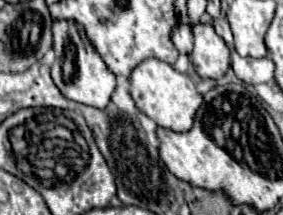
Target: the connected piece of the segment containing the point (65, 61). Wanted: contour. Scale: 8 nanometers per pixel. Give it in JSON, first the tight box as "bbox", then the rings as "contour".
{"bbox":[52,21,116,109],"contour":[[[54,21],[52,33],[54,33],[54,51],[56,51],[56,59],[52,65],[54,83],[68,99],[104,109],[116,89],[114,73],[106,69],[102,57],[94,53],[94,45],[90,45],[90,39],[86,37],[86,33],[82,33],[82,27],[74,25],[74,21]]]}

